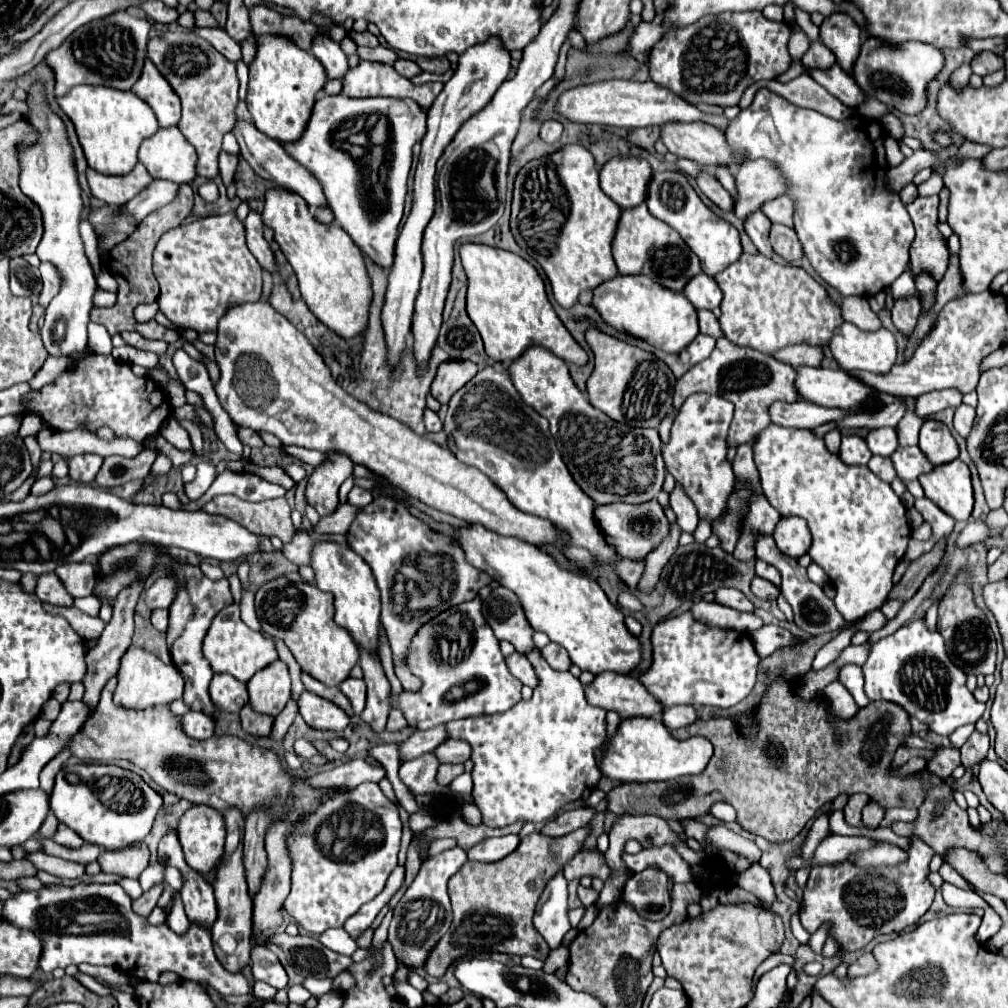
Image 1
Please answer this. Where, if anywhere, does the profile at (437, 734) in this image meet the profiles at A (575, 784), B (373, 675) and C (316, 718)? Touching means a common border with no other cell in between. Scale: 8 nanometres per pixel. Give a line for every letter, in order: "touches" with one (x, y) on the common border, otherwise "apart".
A: touches (447, 731)
B: apart
C: apart

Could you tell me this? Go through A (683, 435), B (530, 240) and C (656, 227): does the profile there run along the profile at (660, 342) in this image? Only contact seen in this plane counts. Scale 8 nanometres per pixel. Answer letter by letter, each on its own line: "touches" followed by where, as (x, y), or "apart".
A: apart
B: touches (604, 281)
C: touches (652, 279)

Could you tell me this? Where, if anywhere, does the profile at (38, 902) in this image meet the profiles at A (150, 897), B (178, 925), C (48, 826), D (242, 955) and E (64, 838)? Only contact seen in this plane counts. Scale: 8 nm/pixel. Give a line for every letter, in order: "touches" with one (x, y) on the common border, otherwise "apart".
A: touches (136, 913)
B: touches (174, 932)
C: apart
D: touches (217, 959)
E: apart

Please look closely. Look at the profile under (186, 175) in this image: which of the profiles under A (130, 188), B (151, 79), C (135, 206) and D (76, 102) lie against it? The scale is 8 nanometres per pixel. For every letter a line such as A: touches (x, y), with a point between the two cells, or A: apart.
A: touches (146, 169)
B: touches (168, 126)
C: touches (168, 179)
D: touches (142, 140)

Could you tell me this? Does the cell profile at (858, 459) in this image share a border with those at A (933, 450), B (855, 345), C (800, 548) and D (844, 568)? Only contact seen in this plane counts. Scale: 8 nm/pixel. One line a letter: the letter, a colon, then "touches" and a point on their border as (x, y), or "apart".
A: apart
B: apart
C: apart
D: touches (849, 465)

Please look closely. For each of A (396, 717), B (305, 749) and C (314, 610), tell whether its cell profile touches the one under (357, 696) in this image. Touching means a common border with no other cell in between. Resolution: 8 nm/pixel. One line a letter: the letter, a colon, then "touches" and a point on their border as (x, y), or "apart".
A: apart
B: apart
C: touches (344, 680)

